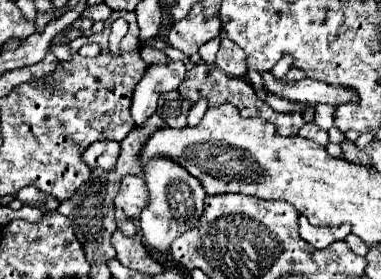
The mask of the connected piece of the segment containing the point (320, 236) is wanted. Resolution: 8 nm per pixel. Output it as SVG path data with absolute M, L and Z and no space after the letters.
M299 216L299 234L307 243L311 243L317 249L329 247L333 241L345 239L351 233L349 225L339 225L339 227L315 227L311 225L305 216Z

